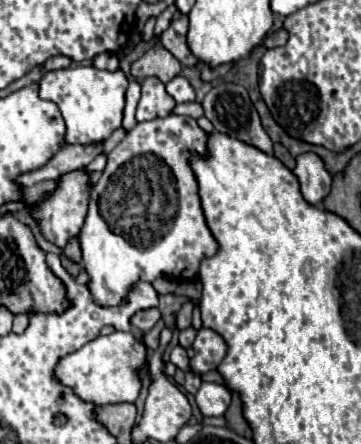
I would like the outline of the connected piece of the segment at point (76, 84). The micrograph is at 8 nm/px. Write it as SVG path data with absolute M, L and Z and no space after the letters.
M78 65L60 71L48 71L38 81L38 97L52 101L58 105L64 121L66 145L90 145L106 141L112 131L122 125L124 111L124 95L126 95L128 79L122 71L100 71L92 65Z

